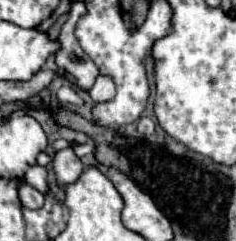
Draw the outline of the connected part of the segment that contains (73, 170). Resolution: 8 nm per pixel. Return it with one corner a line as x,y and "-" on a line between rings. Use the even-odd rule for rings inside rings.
65,147
61,151
57,151
53,155
53,169
55,169
55,175
57,175
57,181
61,185
69,185
73,181
79,179
81,171
83,171
83,163
81,159
75,155
73,147

